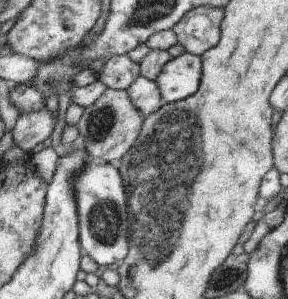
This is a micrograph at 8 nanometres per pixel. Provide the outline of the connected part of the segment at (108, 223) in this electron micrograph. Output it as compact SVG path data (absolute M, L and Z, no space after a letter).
M87 159L85 168L73 176L73 198L77 212L78 242L80 251L99 266L116 266L128 254L128 211L120 173L115 164Z

